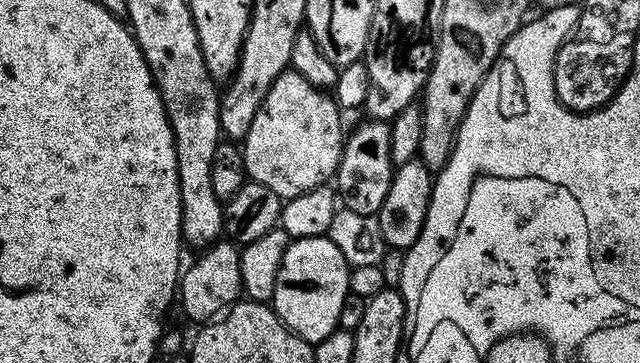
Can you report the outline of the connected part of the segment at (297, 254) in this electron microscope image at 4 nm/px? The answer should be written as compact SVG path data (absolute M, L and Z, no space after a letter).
M327 235L322 237L297 237L291 242L282 255L282 267L278 271L278 283L274 287L274 295L270 302L271 307L278 316L280 322L290 331L297 333L300 338L309 343L315 343L326 339L338 328L340 316L342 315L342 303L348 292L348 261L334 247L334 243Z

